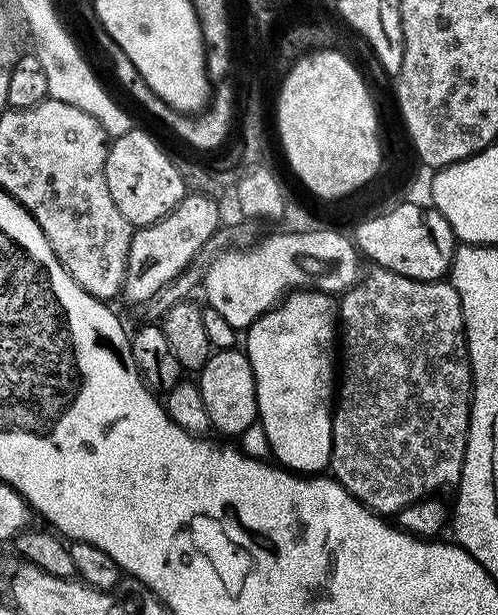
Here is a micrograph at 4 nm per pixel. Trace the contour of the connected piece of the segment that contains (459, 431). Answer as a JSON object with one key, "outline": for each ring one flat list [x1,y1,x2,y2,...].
{"outline":[[374,265,360,275,357,281,339,298,339,385,335,390,333,407,333,447,329,457,332,477,342,488,351,492,368,510,382,516,395,516,403,508,421,498,441,492,444,486,456,487,461,480,465,463,465,445,469,439,469,413,473,407,473,369,469,363,469,344,465,341,465,317,459,292,452,281,424,282]]}

